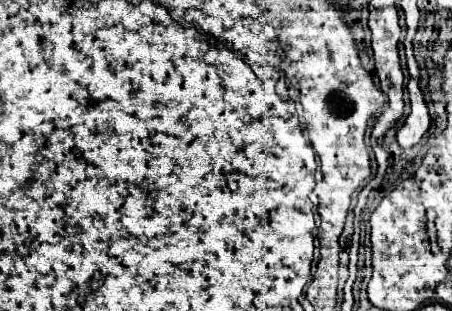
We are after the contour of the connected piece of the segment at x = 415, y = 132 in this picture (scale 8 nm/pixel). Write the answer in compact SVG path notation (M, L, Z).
M419 89L411 91L411 113L407 115L405 123L399 127L395 139L401 147L411 147L415 143L419 143L423 139L423 135L427 133L431 123L427 105L423 101L423 95Z

